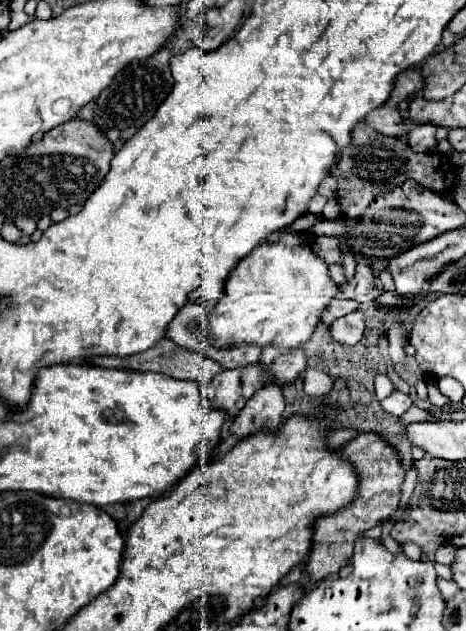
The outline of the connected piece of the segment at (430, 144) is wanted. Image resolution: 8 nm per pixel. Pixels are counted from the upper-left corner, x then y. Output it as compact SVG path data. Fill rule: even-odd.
M427 124L411 128L409 134L407 134L407 144L415 152L433 152L437 148L435 128L433 126L427 126Z

